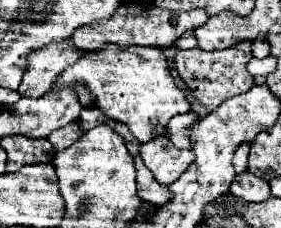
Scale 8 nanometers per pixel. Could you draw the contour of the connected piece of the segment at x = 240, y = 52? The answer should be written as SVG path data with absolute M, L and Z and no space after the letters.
M242 42L238 46L226 48L226 50L214 50L214 52L204 52L200 48L192 50L178 50L176 54L176 72L184 80L184 84L192 90L192 96L200 102L200 106L206 112L212 112L220 106L220 102L228 100L230 96L242 94L252 88L252 76L246 72L246 64L252 58L250 50L252 42Z

